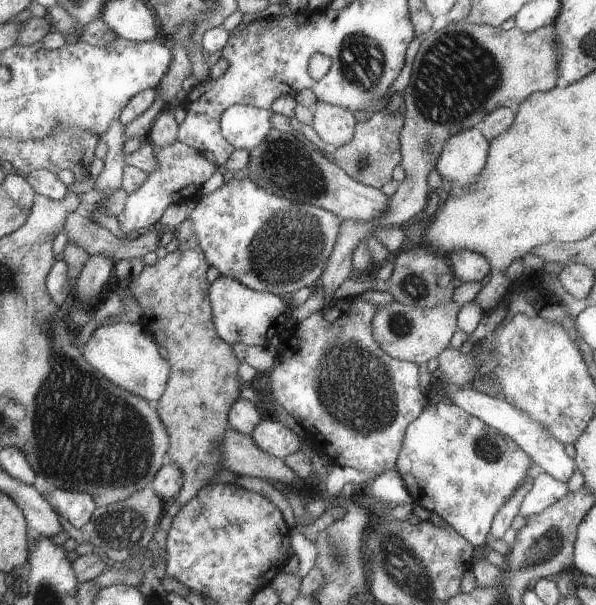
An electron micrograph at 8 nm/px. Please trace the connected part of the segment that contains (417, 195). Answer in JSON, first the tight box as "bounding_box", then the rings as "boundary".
{"bounding_box":[317,19,560,306],"boundary":[[[465,19],[452,21],[444,28],[436,31],[433,34],[430,34],[428,37],[424,38],[421,42],[421,46],[419,46],[419,52],[417,52],[417,58],[415,58],[413,64],[413,74],[411,74],[411,82],[409,82],[409,86],[403,91],[404,103],[405,103],[405,113],[403,114],[405,118],[405,126],[402,127],[401,132],[401,151],[402,151],[402,167],[404,168],[406,175],[403,181],[399,182],[398,190],[390,197],[390,203],[388,204],[388,209],[386,210],[386,215],[380,216],[379,219],[375,219],[374,221],[369,221],[366,223],[360,223],[359,221],[354,221],[351,219],[344,219],[341,231],[339,231],[338,242],[335,243],[334,251],[331,253],[329,260],[329,267],[326,268],[326,271],[323,272],[322,279],[320,280],[320,284],[317,287],[318,289],[323,290],[324,294],[324,304],[325,306],[329,304],[333,304],[332,301],[333,292],[347,280],[350,278],[351,272],[353,272],[352,265],[352,255],[355,250],[355,247],[358,246],[360,240],[371,235],[378,228],[382,228],[383,226],[402,226],[403,222],[407,222],[411,220],[413,216],[419,215],[419,212],[424,212],[427,204],[427,200],[429,200],[429,196],[431,193],[431,188],[429,185],[429,176],[430,172],[435,170],[434,166],[438,163],[438,160],[442,154],[442,151],[445,148],[445,144],[449,142],[454,135],[458,135],[459,132],[473,128],[475,126],[480,126],[483,119],[486,118],[487,114],[489,114],[492,110],[495,110],[497,107],[509,107],[513,109],[514,112],[517,112],[517,108],[520,106],[522,101],[524,101],[529,95],[533,95],[536,92],[544,93],[550,91],[553,87],[556,86],[558,82],[558,58],[560,57],[560,53],[558,52],[558,36],[557,32],[555,32],[555,28],[553,25],[544,26],[538,28],[534,31],[523,31],[520,28],[513,27],[509,30],[501,29],[500,27],[492,27],[489,25],[476,25],[471,24]]]}

